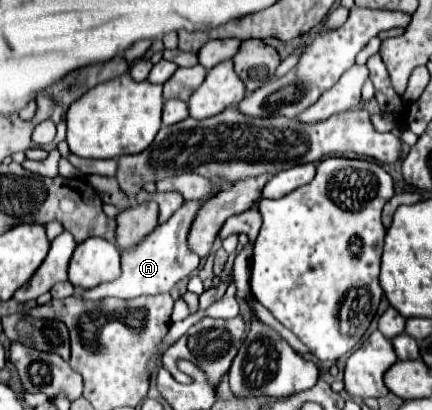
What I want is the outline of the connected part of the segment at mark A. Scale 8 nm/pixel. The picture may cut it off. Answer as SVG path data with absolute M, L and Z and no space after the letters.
M211 177L213 189L209 197L201 197L201 201L185 201L167 221L161 221L145 241L139 241L133 245L133 249L119 249L121 251L121 275L115 281L101 283L93 289L87 289L81 293L85 299L103 299L103 297L121 297L121 299L133 299L139 295L157 295L157 293L167 293L177 281L193 273L199 265L199 257L189 249L187 237L189 237L189 225L193 225L195 215L199 207L211 199L215 193L219 193L225 185L221 177Z

